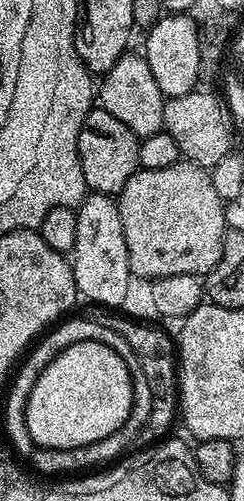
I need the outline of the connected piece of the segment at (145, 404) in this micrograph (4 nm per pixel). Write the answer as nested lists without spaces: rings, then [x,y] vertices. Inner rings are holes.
[[[69,316],[55,324],[49,330],[49,338],[54,340],[54,349],[56,353],[63,352],[71,345],[76,345],[80,341],[99,341],[99,343],[108,345],[129,367],[130,379],[133,381],[133,403],[129,411],[128,420],[116,432],[109,434],[104,441],[93,442],[92,445],[84,445],[86,449],[92,449],[94,457],[94,469],[104,467],[106,463],[116,460],[118,457],[136,450],[142,445],[142,431],[147,425],[148,417],[152,411],[152,389],[149,388],[148,379],[144,374],[139,358],[132,352],[132,347],[125,341],[122,334],[116,332],[110,326],[104,325],[101,320],[88,319],[86,317]]]

